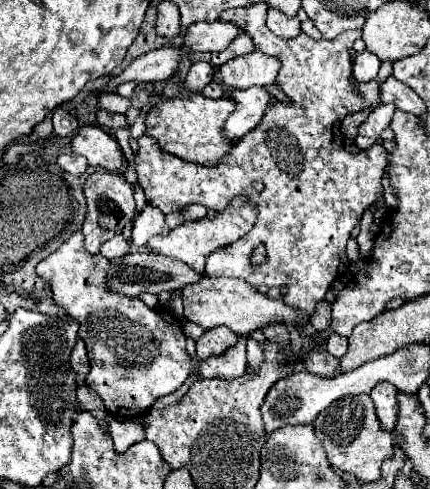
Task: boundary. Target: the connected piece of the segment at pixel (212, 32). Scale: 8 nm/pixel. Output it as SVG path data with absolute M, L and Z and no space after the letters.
M199 22L185 30L183 40L185 46L195 52L221 52L239 36L239 32L239 26L233 22Z

